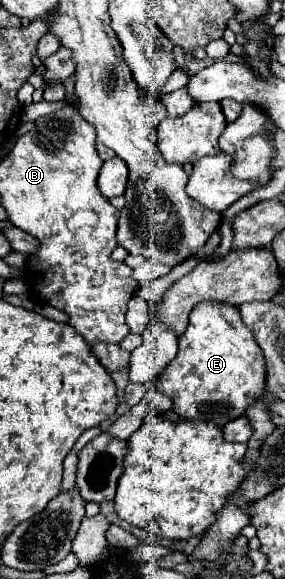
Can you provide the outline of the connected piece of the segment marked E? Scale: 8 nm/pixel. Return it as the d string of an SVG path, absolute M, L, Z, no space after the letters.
M199 302L189 314L185 332L179 336L177 356L157 376L157 388L173 400L173 410L189 420L203 420L225 426L229 420L243 416L251 402L261 398L265 390L265 358L251 330L247 330L243 324L239 308L225 302Z

